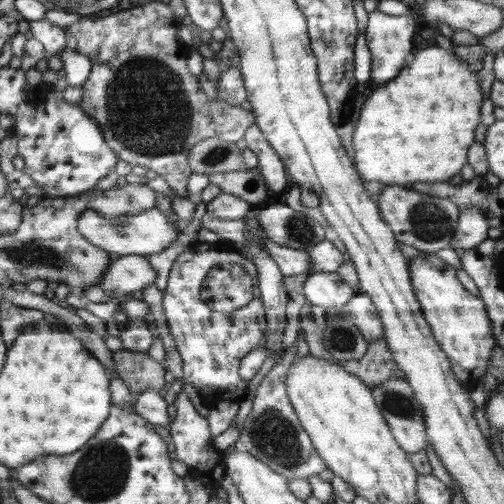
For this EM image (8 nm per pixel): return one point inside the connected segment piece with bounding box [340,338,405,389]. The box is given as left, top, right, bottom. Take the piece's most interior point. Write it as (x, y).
(376, 366)

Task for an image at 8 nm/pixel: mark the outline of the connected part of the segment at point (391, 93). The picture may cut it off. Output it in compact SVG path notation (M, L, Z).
M440 46L416 51L410 56L400 74L382 83L365 100L359 114L353 116L355 130L352 137L354 163L361 178L379 180L386 185L407 186L413 183L449 181L466 164L466 150L474 142L474 128L480 124L482 90L476 72L455 53Z

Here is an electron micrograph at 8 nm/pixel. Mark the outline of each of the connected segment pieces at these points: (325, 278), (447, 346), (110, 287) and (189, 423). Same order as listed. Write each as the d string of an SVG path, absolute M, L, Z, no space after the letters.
M316 271L308 274L303 293L312 305L331 309L345 306L357 290L342 281L337 271Z
M421 251L419 256L408 261L412 289L422 306L425 320L432 328L434 339L450 361L451 371L468 391L479 391L494 348L497 348L484 301L460 284L456 270L439 258L439 254Z
M119 255L118 259L110 261L110 267L102 275L99 285L112 299L126 297L136 291L143 291L156 279L157 272L148 262L146 256Z
M186 392L178 393L174 401L176 406L176 416L173 418L169 432L171 433L171 451L173 457L182 460L187 464L189 473L196 480L200 480L202 484L210 487L212 491L219 489L225 482L225 454L217 451L213 445L213 436L211 435L207 417L201 416L192 402L188 398Z

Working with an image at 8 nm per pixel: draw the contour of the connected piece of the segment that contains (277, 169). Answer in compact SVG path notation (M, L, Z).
M254 123L244 132L247 147L258 158L257 167L261 170L267 188L276 193L286 192L289 184L287 170L281 158L274 152L270 142L264 138L259 126Z

